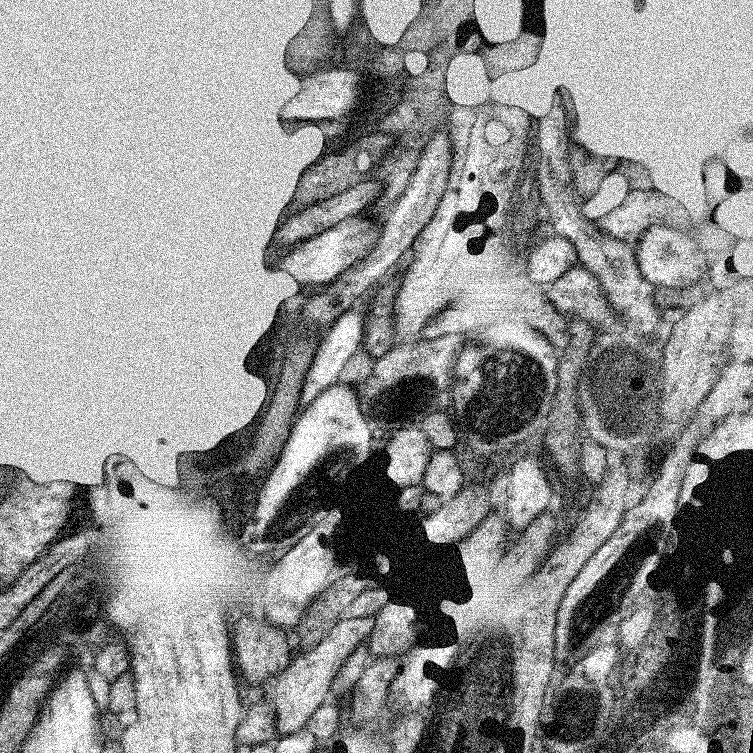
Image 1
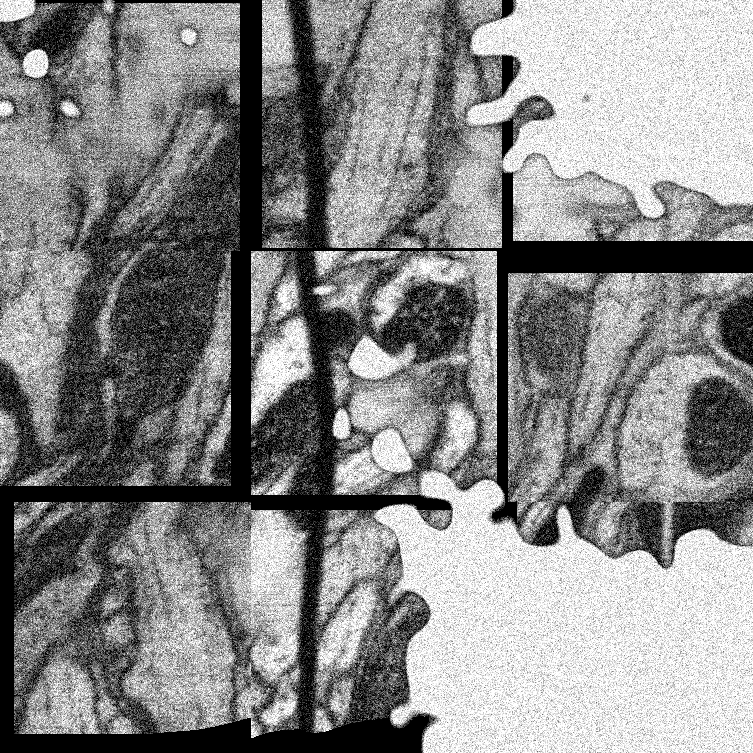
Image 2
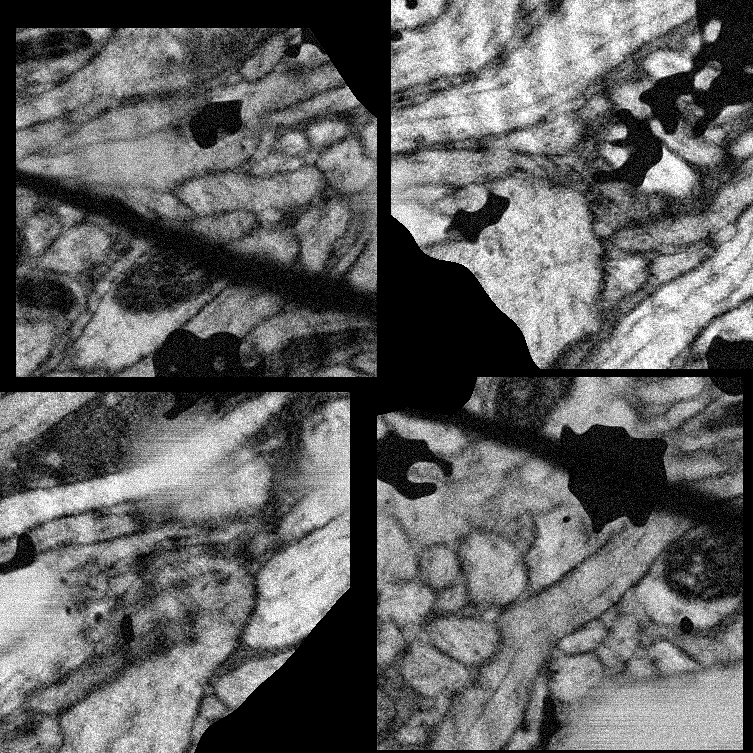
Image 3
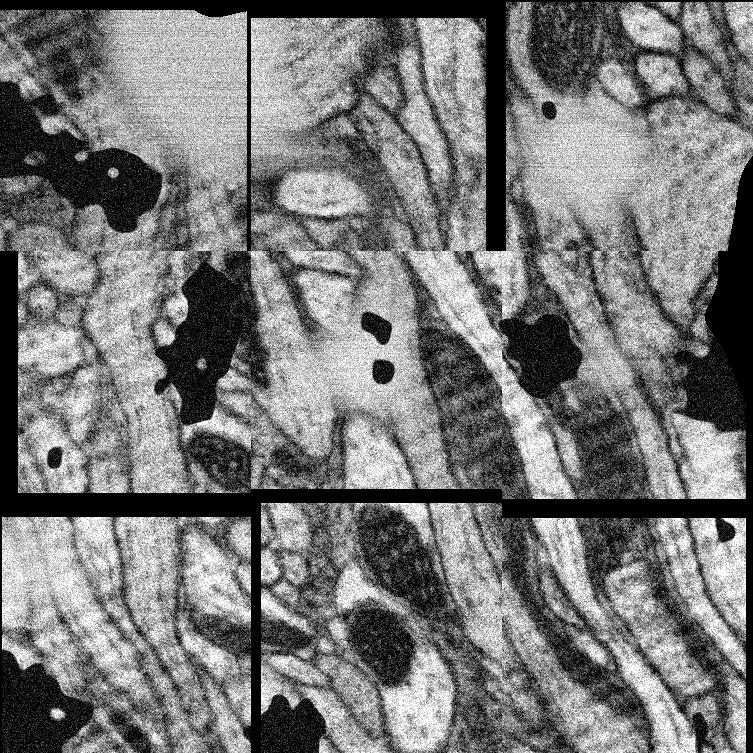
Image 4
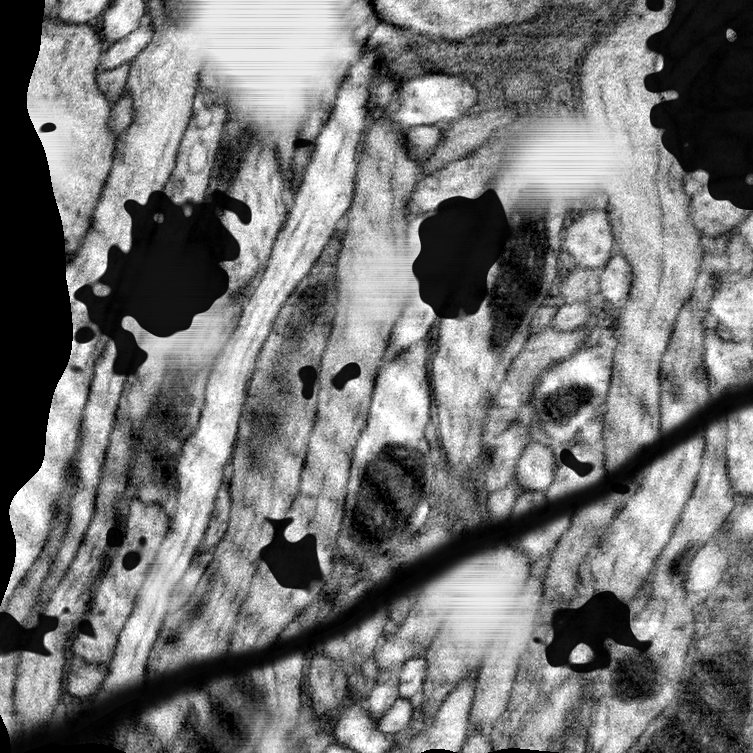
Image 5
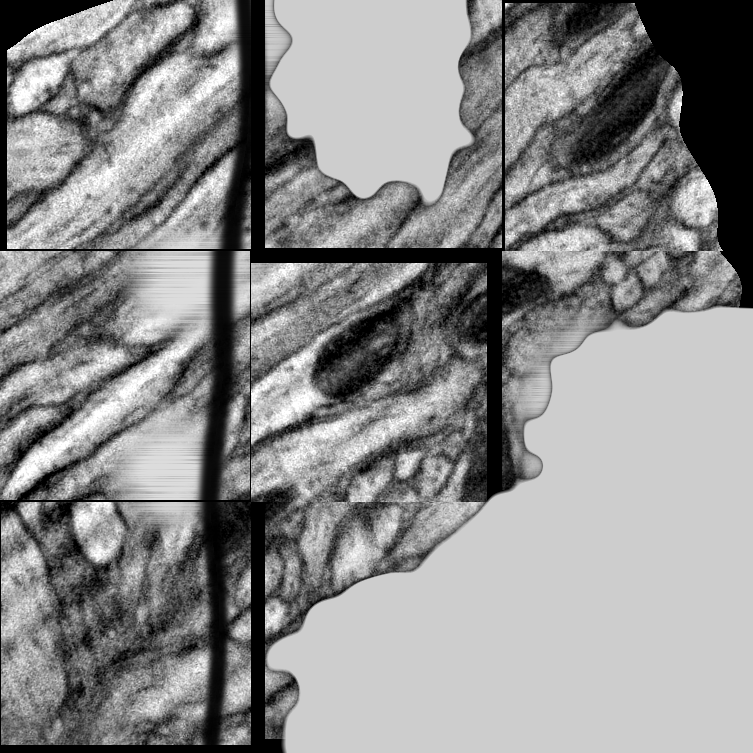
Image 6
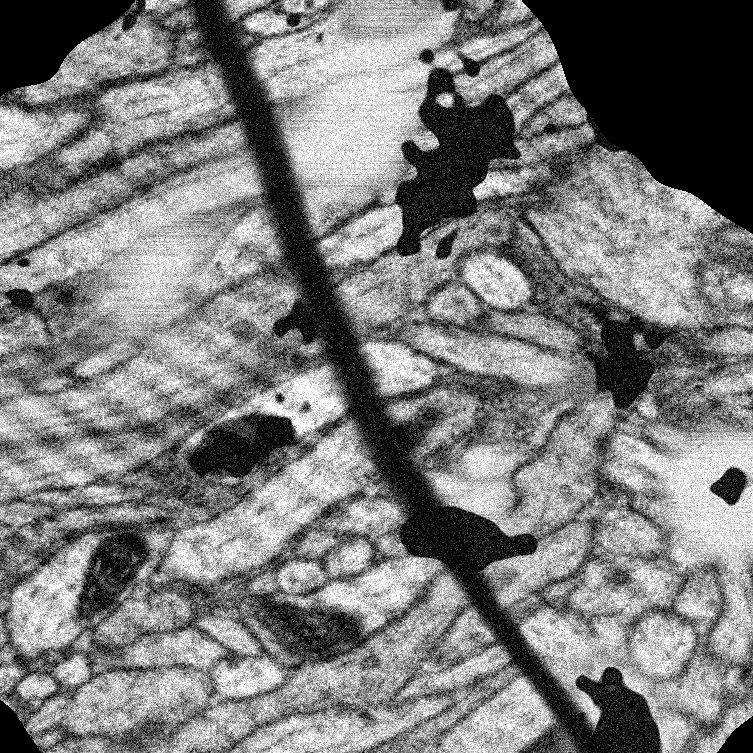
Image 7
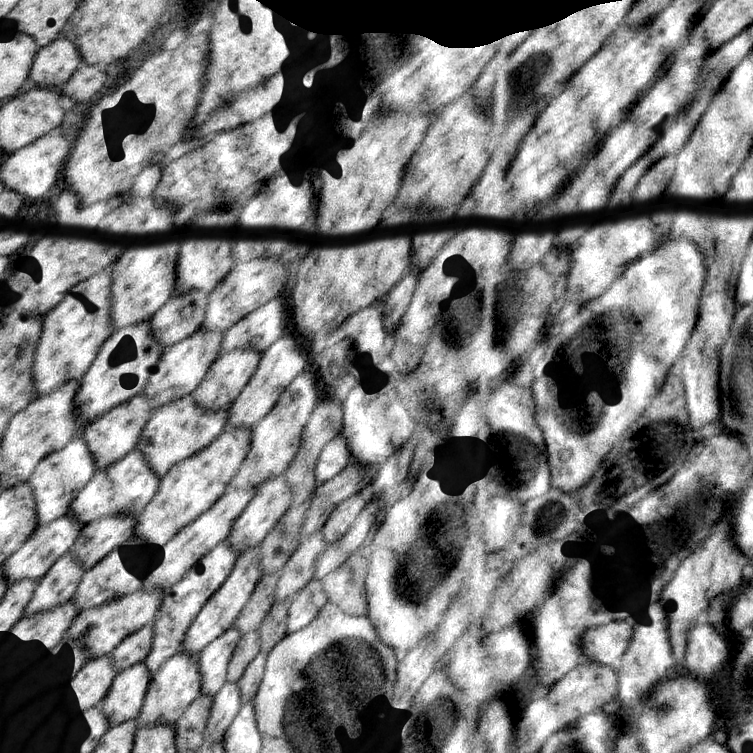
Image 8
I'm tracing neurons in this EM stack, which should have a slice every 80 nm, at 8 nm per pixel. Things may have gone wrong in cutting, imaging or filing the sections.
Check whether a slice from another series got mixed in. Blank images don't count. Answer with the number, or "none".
8

